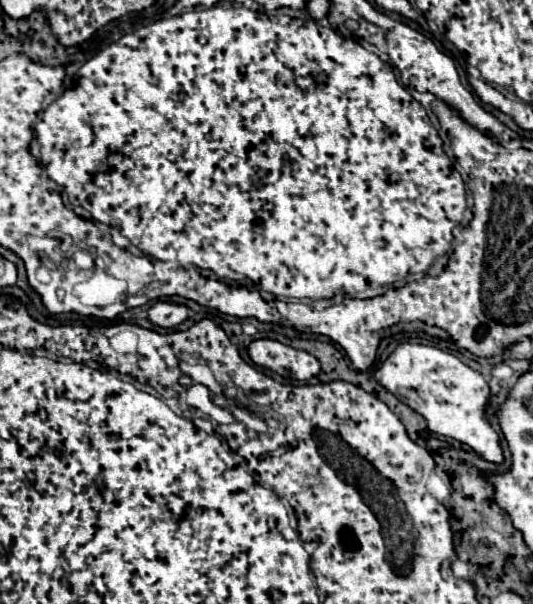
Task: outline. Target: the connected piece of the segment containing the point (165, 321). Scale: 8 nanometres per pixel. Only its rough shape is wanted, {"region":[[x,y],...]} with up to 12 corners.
{"region":[[156,301],[148,311],[154,325],[180,325],[190,309],[172,301]]}

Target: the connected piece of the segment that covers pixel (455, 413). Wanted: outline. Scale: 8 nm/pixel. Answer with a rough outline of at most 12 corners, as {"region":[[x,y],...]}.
{"region":[[402,343],[376,379],[430,431],[504,459],[490,387],[433,345]]}

